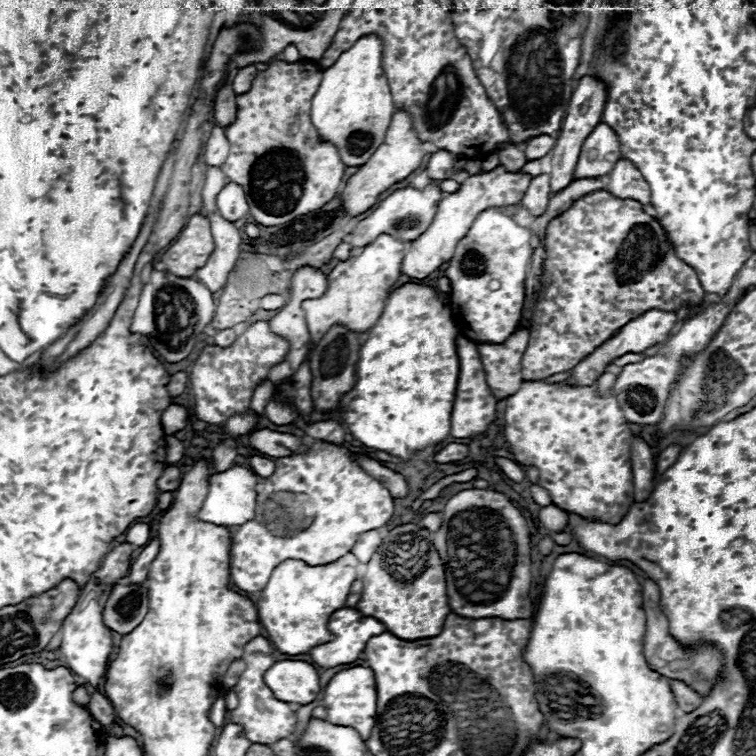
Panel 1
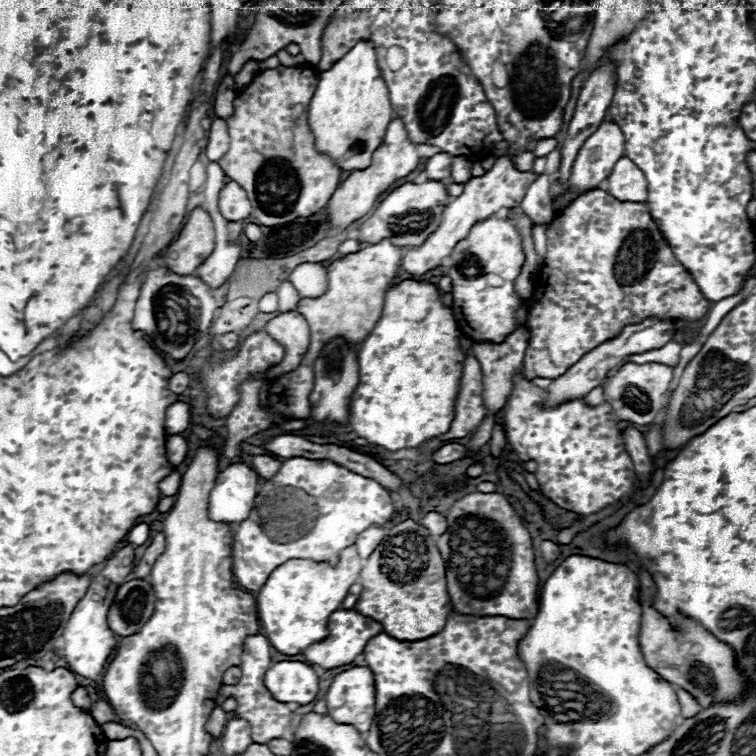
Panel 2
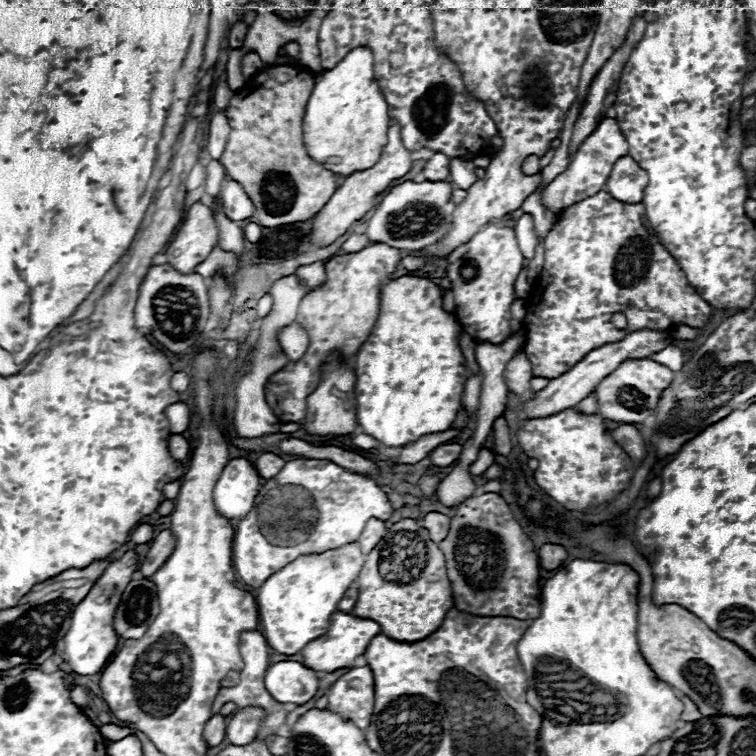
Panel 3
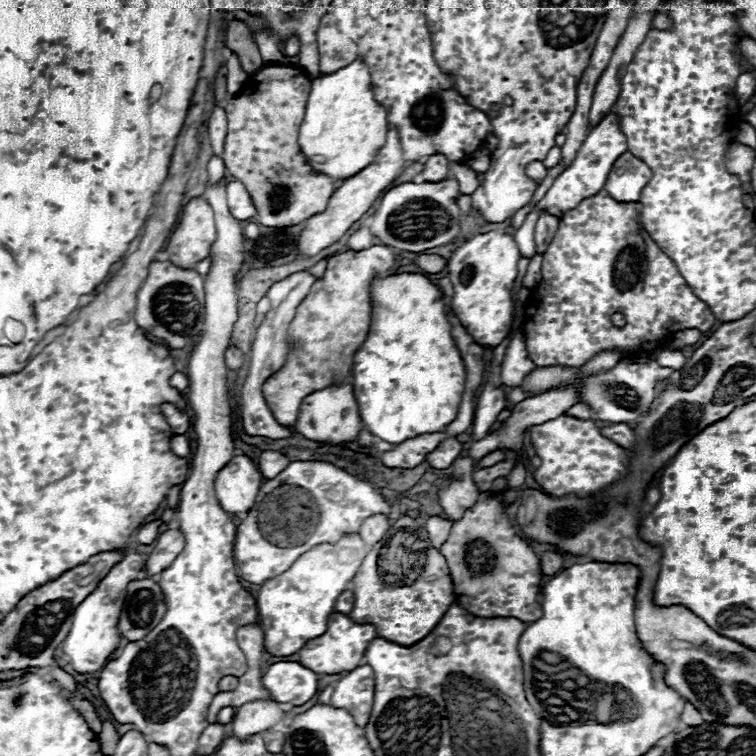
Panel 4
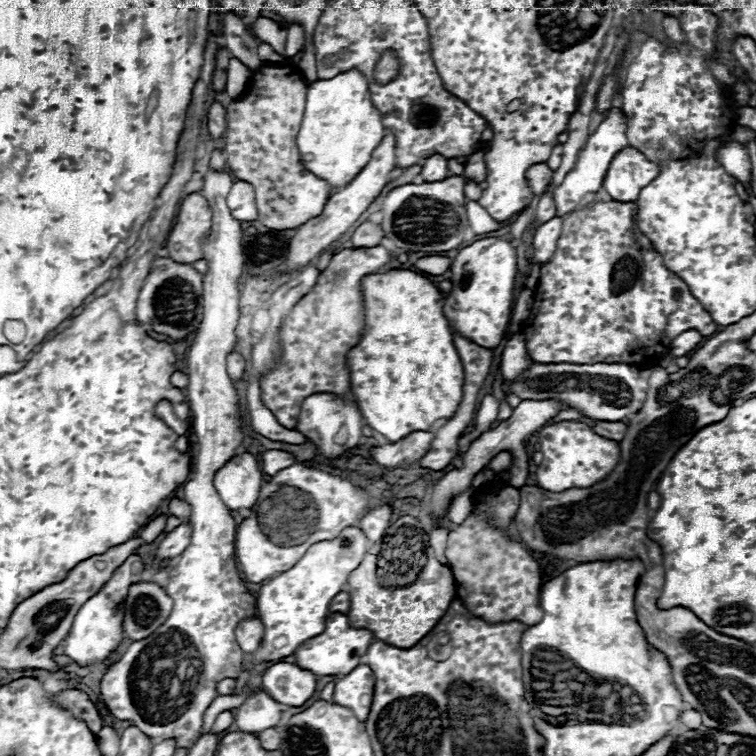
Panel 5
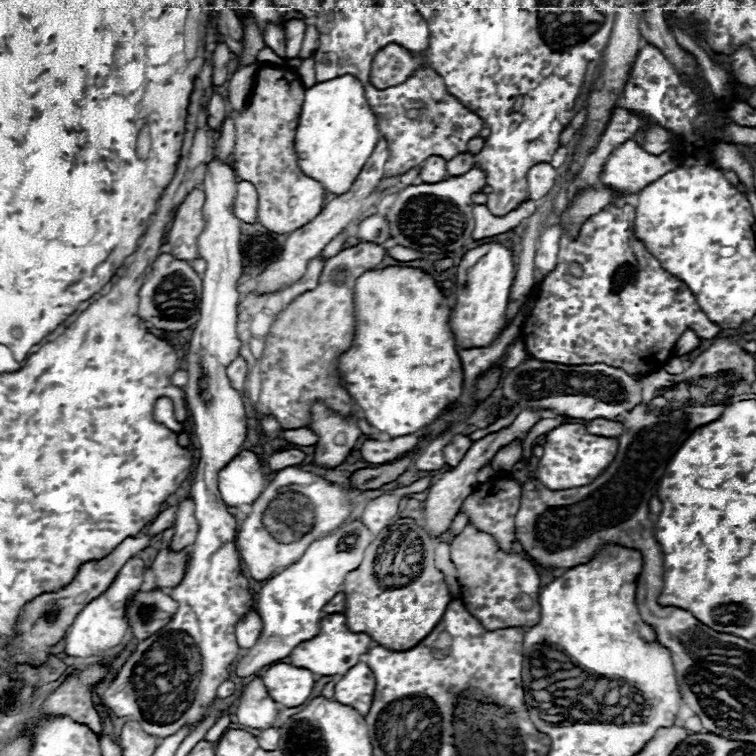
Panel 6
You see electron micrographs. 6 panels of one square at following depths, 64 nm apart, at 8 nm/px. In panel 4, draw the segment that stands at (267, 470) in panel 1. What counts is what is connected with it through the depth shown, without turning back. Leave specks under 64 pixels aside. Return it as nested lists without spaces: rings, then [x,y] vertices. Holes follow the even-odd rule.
[[[272,450],[262,452],[260,458],[258,458],[258,470],[260,470],[260,474],[262,474],[264,478],[268,478],[268,480],[274,478],[276,474],[280,474],[288,464],[290,464],[290,460],[288,460],[284,454],[272,452]]]

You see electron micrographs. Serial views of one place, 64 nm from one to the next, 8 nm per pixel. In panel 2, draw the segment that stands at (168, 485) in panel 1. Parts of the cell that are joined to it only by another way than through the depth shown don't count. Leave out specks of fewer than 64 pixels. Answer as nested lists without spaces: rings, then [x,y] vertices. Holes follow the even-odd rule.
[[[172,470],[158,486],[160,486],[160,492],[164,494],[164,496],[174,496],[176,492],[178,492],[178,488],[180,488],[180,480],[182,480],[182,474],[178,472],[178,470]]]

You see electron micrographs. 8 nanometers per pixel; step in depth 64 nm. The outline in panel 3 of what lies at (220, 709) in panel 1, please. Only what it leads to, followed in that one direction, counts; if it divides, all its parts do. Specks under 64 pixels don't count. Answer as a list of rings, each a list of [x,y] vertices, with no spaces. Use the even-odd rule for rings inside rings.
[[[214,714],[204,726],[204,736],[208,746],[220,744],[224,740],[224,730],[226,730],[226,718],[222,714]]]

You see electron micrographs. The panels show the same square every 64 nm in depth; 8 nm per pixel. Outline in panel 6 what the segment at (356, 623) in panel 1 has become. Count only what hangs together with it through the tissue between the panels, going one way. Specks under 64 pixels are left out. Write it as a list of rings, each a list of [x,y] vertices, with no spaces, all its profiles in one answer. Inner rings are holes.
[[[336,612],[336,614],[326,614],[322,618],[322,628],[320,628],[318,636],[314,636],[312,640],[302,642],[290,654],[290,660],[292,660],[294,666],[306,668],[306,670],[310,670],[312,674],[318,674],[318,676],[346,674],[352,666],[356,666],[360,662],[360,656],[366,654],[372,644],[374,644],[374,640],[368,634],[364,634],[364,632],[360,632],[360,634],[350,632],[348,626],[346,626],[346,616]]]

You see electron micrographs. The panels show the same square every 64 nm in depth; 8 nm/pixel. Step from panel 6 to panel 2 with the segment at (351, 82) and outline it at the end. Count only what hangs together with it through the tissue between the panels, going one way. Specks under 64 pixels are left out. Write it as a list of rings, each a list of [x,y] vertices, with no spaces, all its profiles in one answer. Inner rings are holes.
[[[360,40],[330,70],[320,72],[318,88],[310,100],[308,124],[314,132],[316,148],[334,158],[342,170],[368,168],[374,150],[384,142],[386,128],[394,118],[388,86],[380,78],[376,48],[370,40]]]

